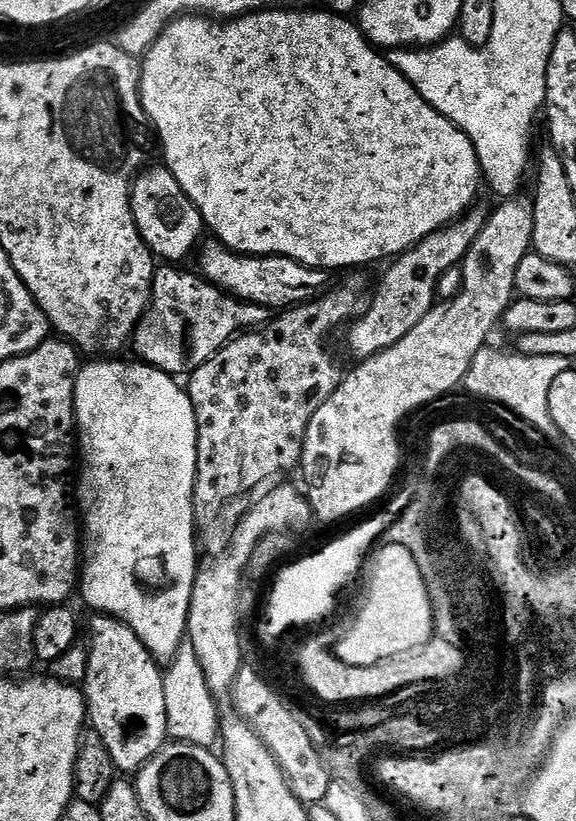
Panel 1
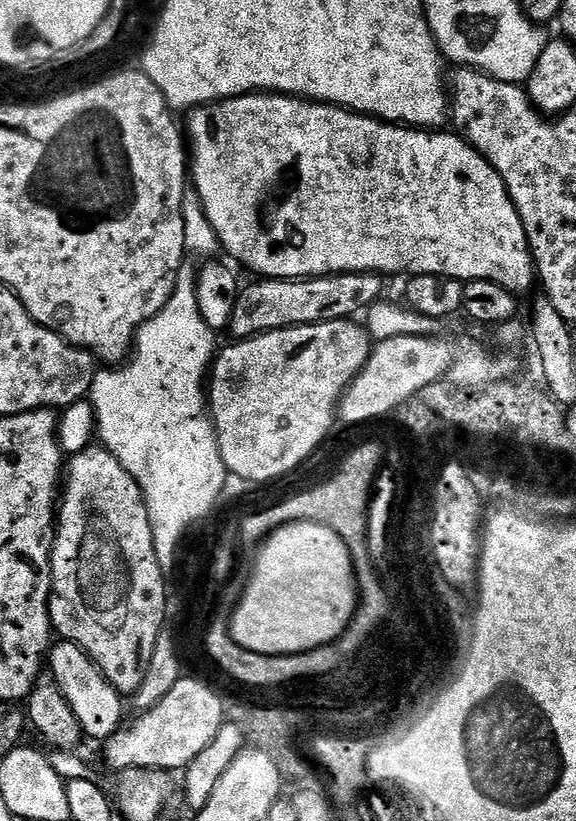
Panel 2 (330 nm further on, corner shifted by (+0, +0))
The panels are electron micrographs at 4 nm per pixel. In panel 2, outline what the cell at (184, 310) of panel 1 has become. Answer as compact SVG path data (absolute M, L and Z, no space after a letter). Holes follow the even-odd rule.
M340 272L337 276L318 276L306 280L269 280L261 279L260 284L252 284L241 291L236 298L230 332L236 340L249 340L251 336L261 336L264 332L273 332L279 328L295 330L298 326L321 324L331 320L347 320L355 317L355 312L363 313L385 294L383 275L374 272Z

